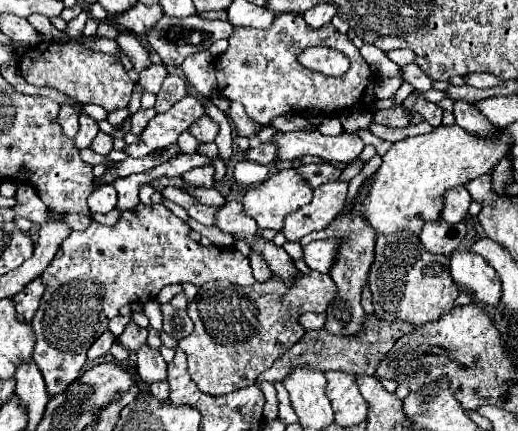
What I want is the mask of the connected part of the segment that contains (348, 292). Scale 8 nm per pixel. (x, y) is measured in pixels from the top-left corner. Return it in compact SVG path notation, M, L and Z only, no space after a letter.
M339 214L333 224L329 224L325 230L321 232L311 232L307 234L301 242L311 242L311 240L321 240L321 238L331 238L331 236L339 236L339 234L351 234L351 238L347 238L347 246L339 252L339 262L335 262L335 266L331 268L331 278L335 280L337 288L339 288L339 296L335 298L335 302L331 302L329 310L327 310L327 320L325 320L325 330L339 336L357 336L359 332L363 332L363 324L365 324L365 310L361 308L361 288L367 282L367 274L369 274L369 266L373 262L373 250L375 250L375 234L371 234L371 230L367 230L367 226L363 226L363 218L355 218L353 214Z

